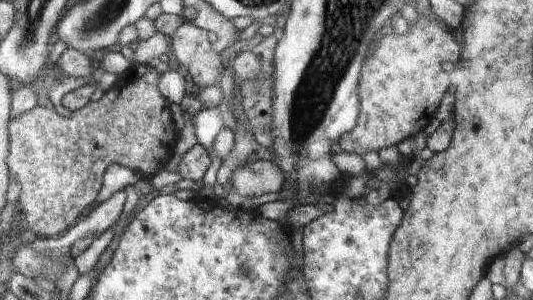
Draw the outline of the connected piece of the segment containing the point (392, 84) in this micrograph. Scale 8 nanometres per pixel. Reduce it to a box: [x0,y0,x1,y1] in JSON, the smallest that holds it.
[338,16,461,155]

